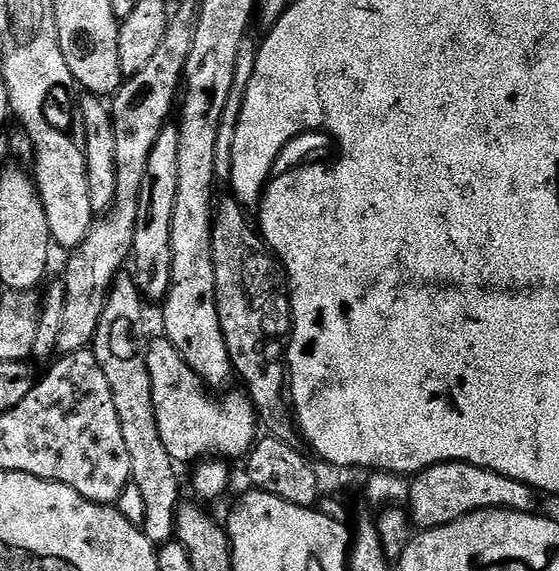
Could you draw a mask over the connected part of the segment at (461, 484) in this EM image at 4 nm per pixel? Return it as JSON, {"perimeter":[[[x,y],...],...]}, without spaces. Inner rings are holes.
{"perimeter":[[[445,462],[442,466],[431,466],[421,471],[412,479],[410,492],[407,495],[408,513],[414,527],[421,530],[434,530],[451,524],[477,510],[522,510],[534,509],[534,491],[505,476],[499,476],[490,470],[481,470],[465,462]]]}

